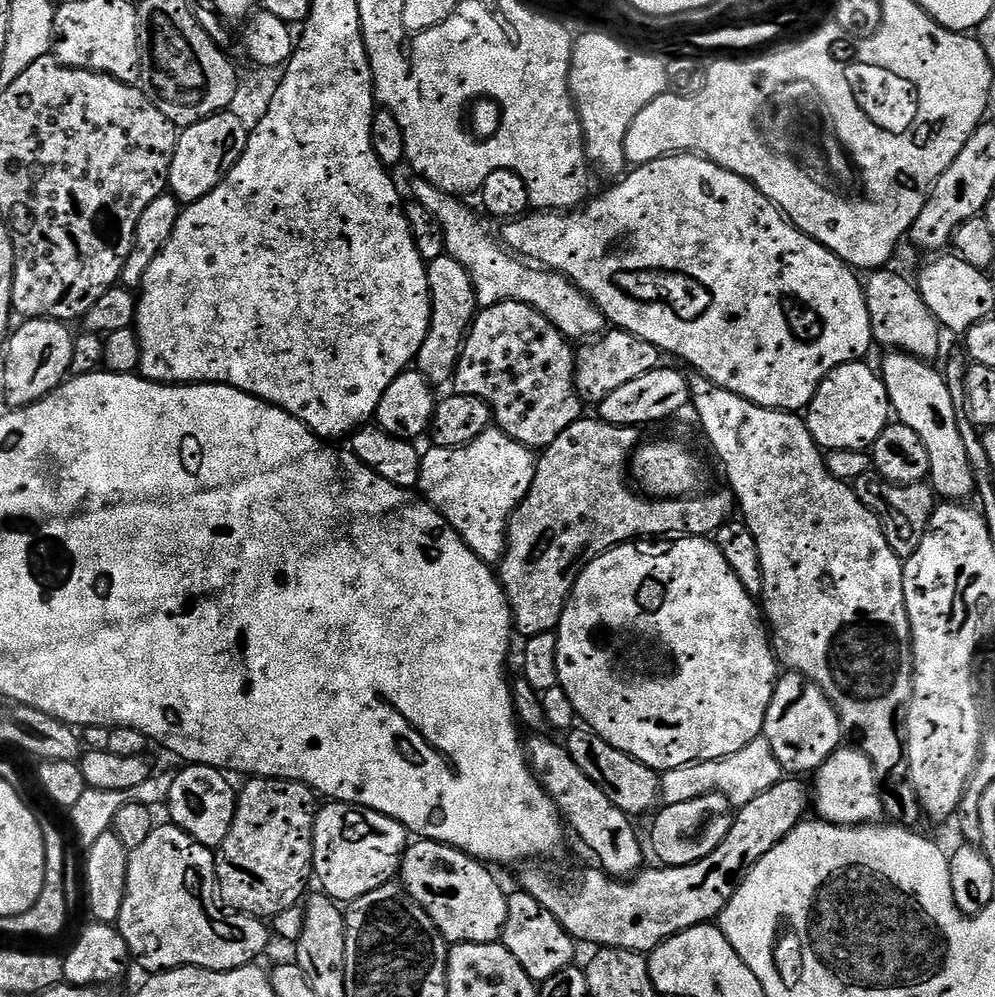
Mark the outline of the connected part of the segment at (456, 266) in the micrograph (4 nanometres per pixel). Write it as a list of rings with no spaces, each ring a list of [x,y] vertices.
[[[447,254],[439,256],[427,261],[427,265],[428,285],[432,295],[432,317],[426,342],[422,342],[422,350],[418,350],[414,364],[433,386],[440,386],[447,385],[456,375],[460,349],[463,348],[464,337],[476,319],[478,305],[470,274],[466,274],[466,270],[453,256]]]

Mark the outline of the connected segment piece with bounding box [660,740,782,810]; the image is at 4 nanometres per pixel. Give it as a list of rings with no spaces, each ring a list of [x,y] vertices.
[[[755,740],[750,742],[750,746],[742,746],[742,750],[738,754],[727,756],[724,760],[707,760],[701,764],[687,764],[663,773],[660,778],[661,797],[716,792],[727,798],[732,803],[733,809],[738,810],[742,806],[754,802],[754,798],[758,798],[758,794],[766,794],[766,790],[770,790],[770,786],[774,786],[782,779],[782,769],[778,758],[769,755],[765,760],[755,760],[760,748],[762,752],[761,741]]]

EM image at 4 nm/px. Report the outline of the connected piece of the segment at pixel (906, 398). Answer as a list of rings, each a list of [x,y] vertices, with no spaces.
[[[892,350],[887,353],[882,367],[882,379],[888,391],[888,402],[895,419],[899,423],[910,426],[918,438],[922,438],[922,446],[926,446],[926,458],[930,458],[928,480],[930,487],[937,497],[948,502],[964,502],[976,491],[974,472],[970,468],[970,461],[966,456],[965,443],[962,442],[961,431],[958,430],[958,418],[951,401],[950,390],[947,389],[945,373],[935,363],[920,360],[908,352]]]

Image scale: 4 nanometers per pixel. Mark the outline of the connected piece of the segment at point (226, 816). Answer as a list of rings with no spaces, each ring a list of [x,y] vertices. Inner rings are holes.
[[[189,764],[181,767],[181,772],[174,775],[174,786],[170,786],[170,794],[166,801],[166,809],[171,823],[190,834],[202,846],[216,850],[221,842],[230,834],[230,826],[234,822],[237,789],[227,775],[219,768],[211,768],[205,764]],[[228,779],[228,780],[227,780]]]

